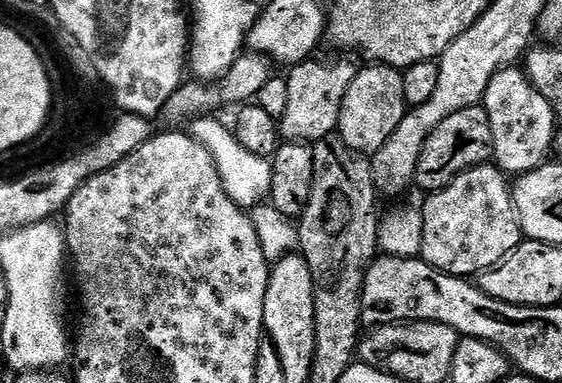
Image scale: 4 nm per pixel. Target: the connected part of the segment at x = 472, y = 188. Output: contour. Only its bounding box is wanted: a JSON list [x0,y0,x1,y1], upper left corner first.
[420,164,523,280]

